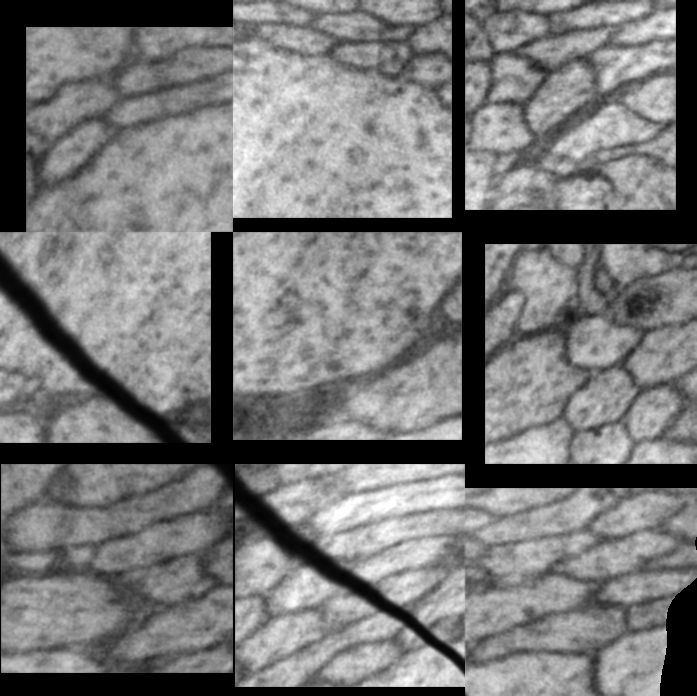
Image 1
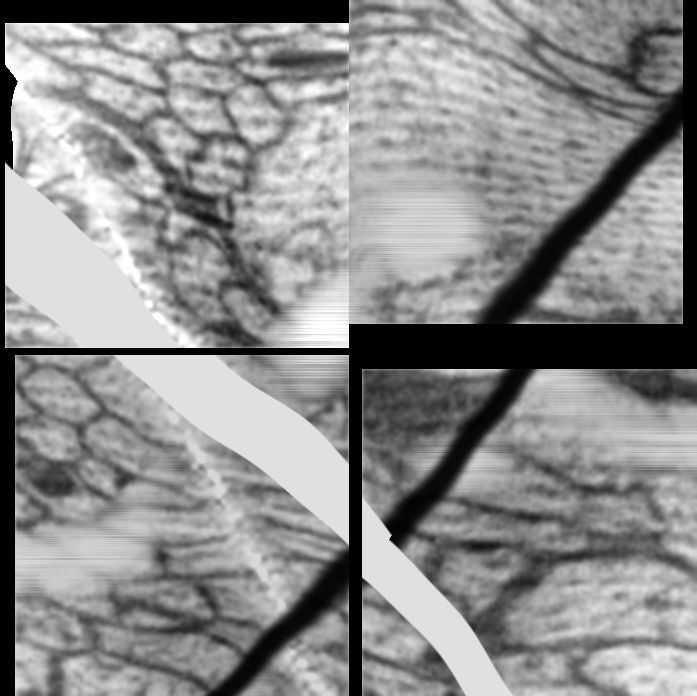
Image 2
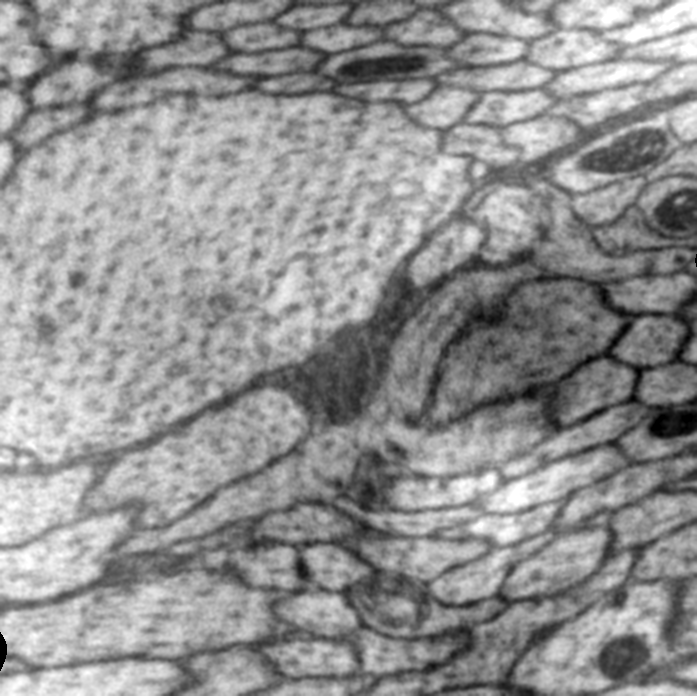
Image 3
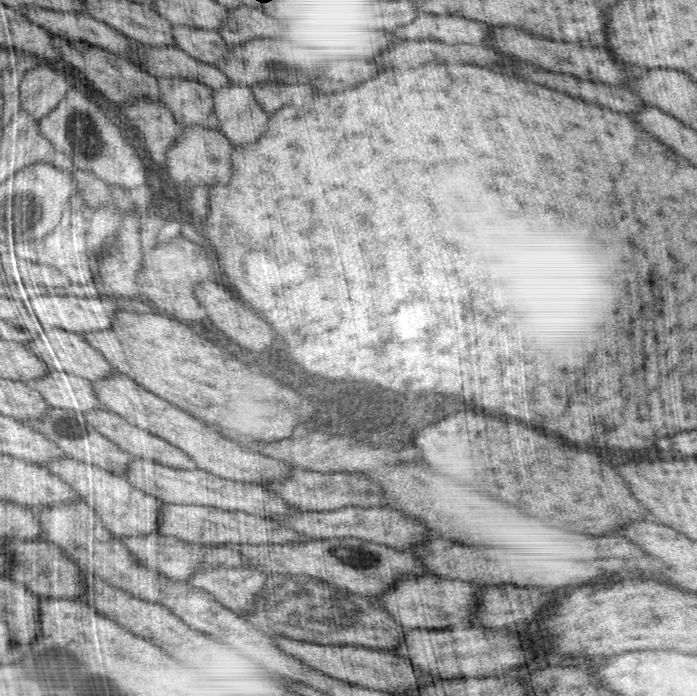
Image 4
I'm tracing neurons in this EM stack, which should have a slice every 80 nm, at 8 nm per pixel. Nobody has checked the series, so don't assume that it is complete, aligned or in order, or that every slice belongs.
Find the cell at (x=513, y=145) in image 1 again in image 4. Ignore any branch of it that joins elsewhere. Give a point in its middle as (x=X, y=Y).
(x=201, y=155)

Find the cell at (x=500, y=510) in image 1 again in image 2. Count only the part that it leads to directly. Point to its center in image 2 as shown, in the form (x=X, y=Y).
(x=111, y=482)

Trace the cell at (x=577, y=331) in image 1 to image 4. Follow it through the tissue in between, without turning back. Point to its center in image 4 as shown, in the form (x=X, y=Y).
(x=74, y=315)

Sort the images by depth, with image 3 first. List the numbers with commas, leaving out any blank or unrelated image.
3, 2, 4, 1

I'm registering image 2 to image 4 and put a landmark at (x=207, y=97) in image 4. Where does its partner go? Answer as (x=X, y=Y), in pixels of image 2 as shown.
(x=210, y=98)

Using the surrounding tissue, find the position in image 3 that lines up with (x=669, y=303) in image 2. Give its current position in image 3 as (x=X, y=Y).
(x=36, y=442)

